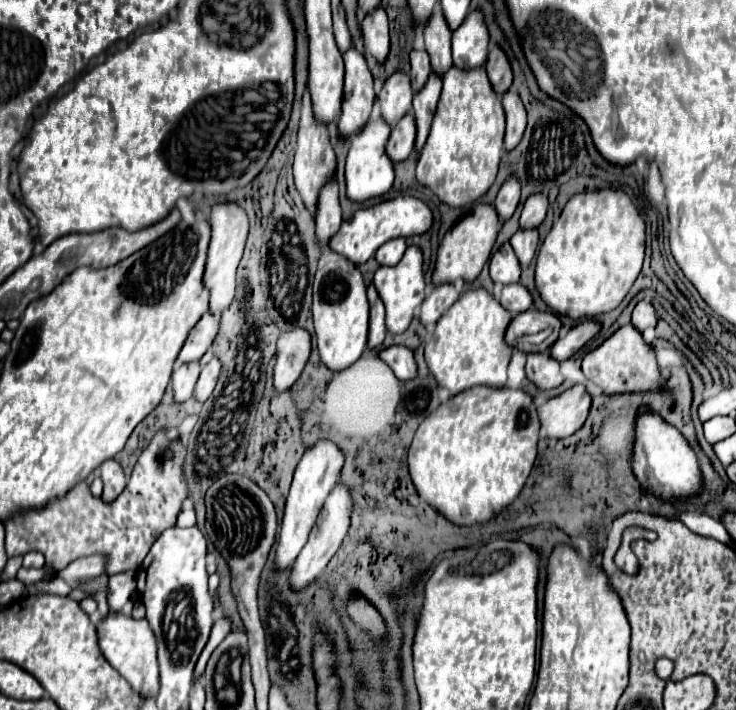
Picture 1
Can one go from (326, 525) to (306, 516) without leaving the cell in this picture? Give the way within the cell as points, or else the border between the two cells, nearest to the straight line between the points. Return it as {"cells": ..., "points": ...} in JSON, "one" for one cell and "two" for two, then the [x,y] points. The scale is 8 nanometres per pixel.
{"cells":"two","points":[[290,568],[292,568],[296,557],[298,557],[304,545],[308,542],[310,531],[314,528],[330,491],[337,484]]}

